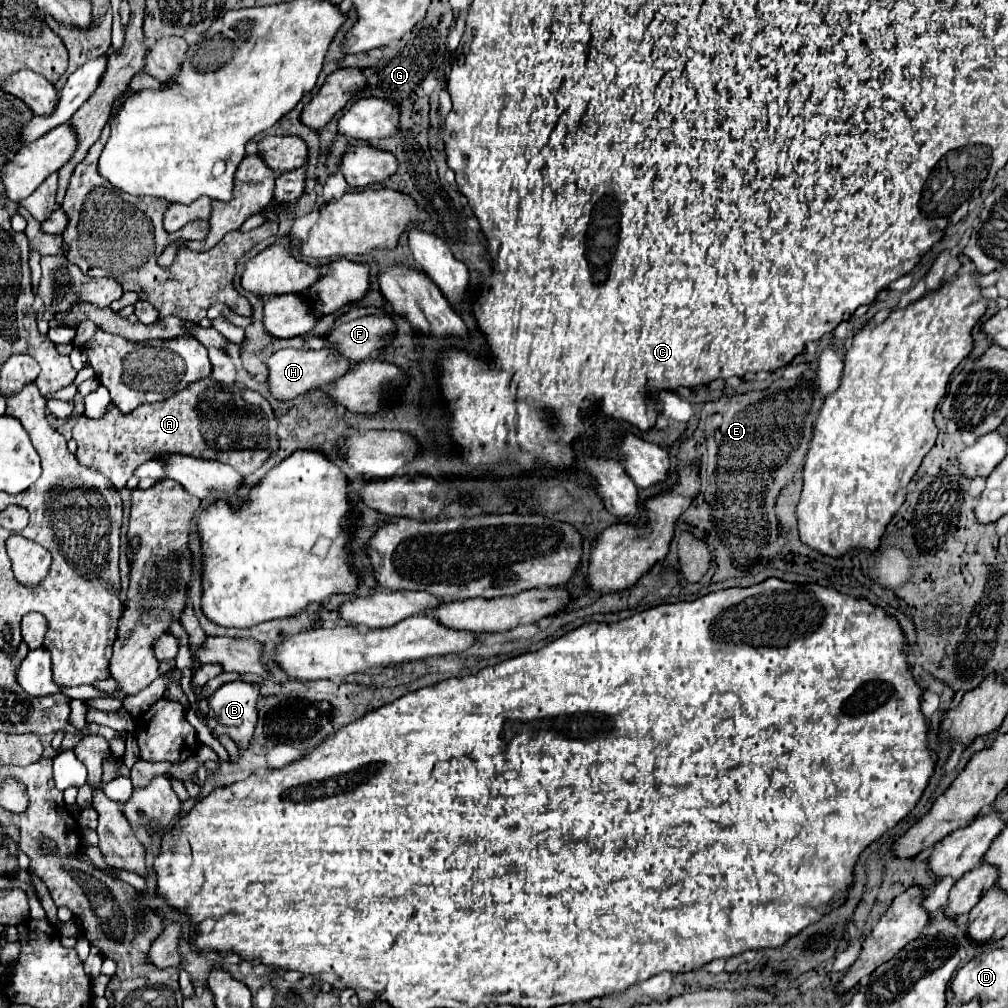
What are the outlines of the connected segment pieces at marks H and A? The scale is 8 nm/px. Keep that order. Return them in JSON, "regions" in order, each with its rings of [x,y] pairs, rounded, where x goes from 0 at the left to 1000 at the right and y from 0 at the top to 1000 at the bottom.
{"regions":[[[[282,345],[274,347],[270,353],[264,355],[264,365],[266,365],[266,387],[274,397],[290,397],[304,387],[312,387],[315,383],[327,381],[339,371],[345,369],[349,363],[347,357],[337,353],[335,349],[327,349],[327,345],[317,345],[317,347],[294,347],[294,345]]],[[[204,375],[188,381],[188,385],[183,385],[167,397],[141,401],[129,411],[121,411],[115,401],[109,401],[101,415],[79,413],[71,435],[77,438],[77,456],[107,472],[119,486],[131,468],[157,448],[216,456],[228,460],[240,472],[250,470],[276,446],[274,425],[274,411],[256,389]]]]}

